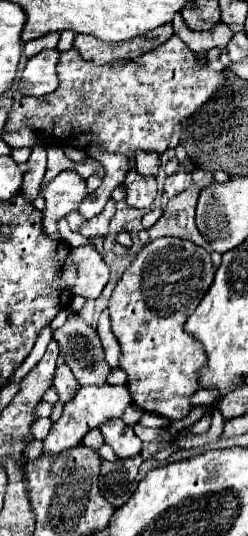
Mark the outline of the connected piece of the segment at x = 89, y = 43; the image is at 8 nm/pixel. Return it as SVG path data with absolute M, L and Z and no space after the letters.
M172 23L156 27L152 33L146 33L144 37L134 37L132 41L120 41L120 43L106 43L106 41L100 41L98 37L88 37L78 33L74 39L74 47L80 51L80 55L86 61L104 65L116 59L132 59L146 51L152 51L154 47L166 43L172 33L174 33Z

